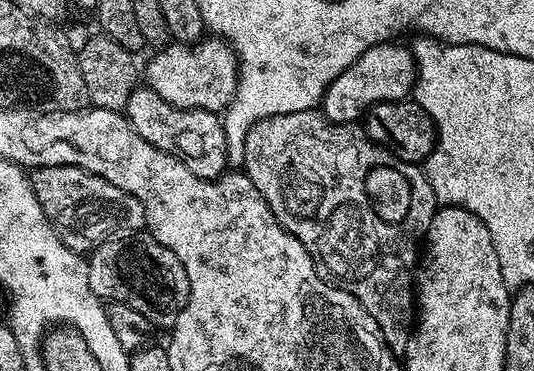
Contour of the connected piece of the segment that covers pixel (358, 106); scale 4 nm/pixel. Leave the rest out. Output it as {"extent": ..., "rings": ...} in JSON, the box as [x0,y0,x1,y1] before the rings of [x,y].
{"extent":[321,42,401,123],"rings":[[[395,42],[369,47],[329,86],[321,102],[322,112],[333,123],[357,122],[366,110],[388,101],[401,100],[400,49]]]}

